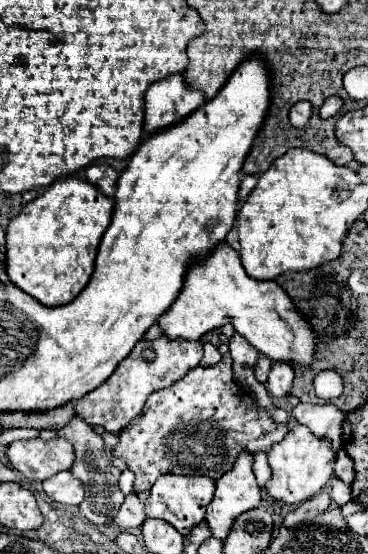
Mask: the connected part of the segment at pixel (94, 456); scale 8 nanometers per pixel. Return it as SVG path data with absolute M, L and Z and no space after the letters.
M74 417L68 423L68 427L60 429L58 431L58 437L70 441L74 445L74 451L76 451L76 461L74 461L74 465L72 465L70 471L86 487L84 501L78 505L80 515L84 519L88 519L90 523L94 523L94 525L108 525L108 523L112 523L114 517L116 517L116 511L120 509L120 505L124 501L124 493L118 487L120 471L110 463L108 449L104 445L102 437L88 423L84 423L84 419L78 419L78 417Z

